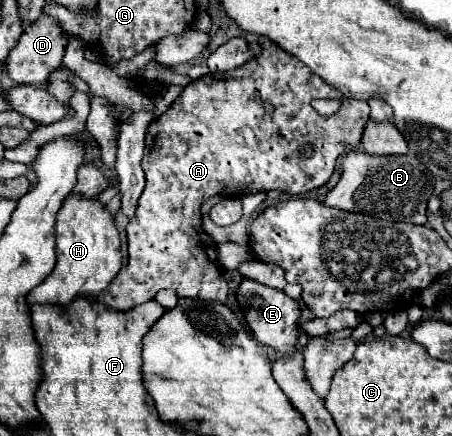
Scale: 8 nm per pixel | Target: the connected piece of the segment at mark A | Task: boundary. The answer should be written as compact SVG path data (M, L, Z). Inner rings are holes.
M258 38L258 44L262 46L262 52L258 56L254 56L252 60L248 60L244 66L238 66L234 70L228 72L220 72L220 74L206 74L194 82L190 82L184 92L176 98L176 102L156 120L152 120L148 134L146 134L146 152L142 158L142 168L146 174L146 188L138 200L138 210L136 216L130 220L130 224L126 226L126 234L128 234L128 264L122 266L122 270L116 274L116 278L98 294L98 302L114 308L114 310L128 310L134 308L140 302L152 300L158 290L164 288L176 288L178 290L178 298L200 298L200 300L214 300L214 302L226 302L228 298L228 284L222 276L222 270L218 266L218 254L216 254L216 244L214 240L204 234L202 230L202 214L200 214L200 206L206 198L216 196L216 194L224 194L224 196L232 196L232 198L242 198L244 194L250 192L270 192L270 190L280 190L286 194L304 194L312 188L318 188L322 184L328 182L328 178L334 172L336 160L340 154L344 154L344 150L356 150L364 132L364 126L368 122L368 114L370 114L370 106L364 100L352 100L352 98L344 98L344 94L340 94L340 90L336 90L334 86L328 86L322 78L316 78L316 74L312 74L302 62L296 62L296 58L290 58L290 54L284 54L282 50L276 48L274 42L270 42L270 38ZM314 98L338 98L342 102L340 110L328 118L320 116L314 108L312 108L312 100Z

